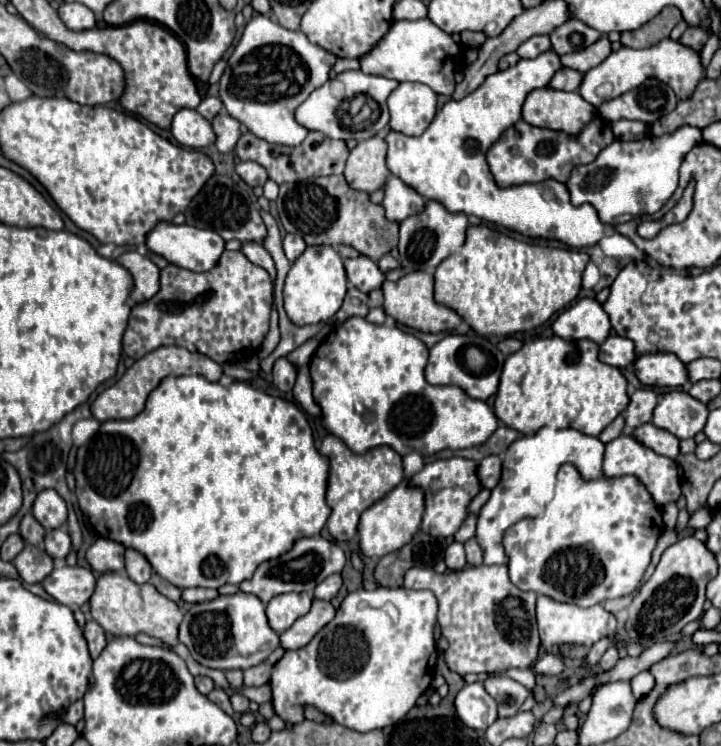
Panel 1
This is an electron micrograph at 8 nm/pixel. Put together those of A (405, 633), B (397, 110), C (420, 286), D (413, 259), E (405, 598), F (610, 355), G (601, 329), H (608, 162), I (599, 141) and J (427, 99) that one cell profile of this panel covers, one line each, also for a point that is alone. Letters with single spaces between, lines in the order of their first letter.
A E
B J
C
D
F
G
H
I

